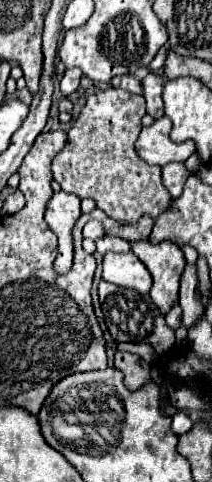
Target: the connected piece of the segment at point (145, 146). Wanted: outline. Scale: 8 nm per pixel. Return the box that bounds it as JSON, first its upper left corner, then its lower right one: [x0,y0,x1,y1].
[135,116,195,166]

